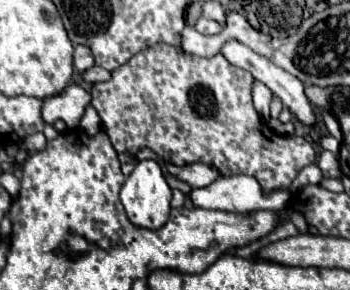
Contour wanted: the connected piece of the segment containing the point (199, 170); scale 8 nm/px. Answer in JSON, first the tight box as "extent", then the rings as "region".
{"extent":[165,162,219,188],"region":[[[165,162],[169,172],[179,178],[179,180],[185,180],[187,184],[191,184],[193,188],[205,188],[209,186],[213,180],[217,180],[219,172],[207,164],[189,164],[189,166],[183,166],[183,168],[177,168],[169,162]]]}

